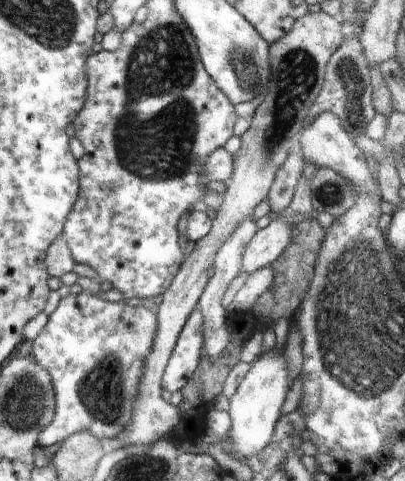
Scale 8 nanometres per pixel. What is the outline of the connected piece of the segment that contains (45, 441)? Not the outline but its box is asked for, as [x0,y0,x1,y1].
[31,292,156,448]

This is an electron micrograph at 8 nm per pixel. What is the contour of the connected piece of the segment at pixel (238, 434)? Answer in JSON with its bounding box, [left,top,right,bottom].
[225,345,292,458]

